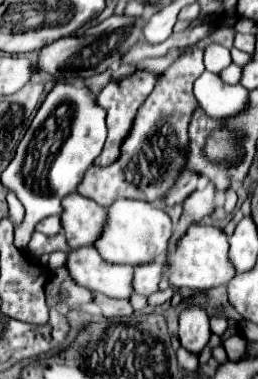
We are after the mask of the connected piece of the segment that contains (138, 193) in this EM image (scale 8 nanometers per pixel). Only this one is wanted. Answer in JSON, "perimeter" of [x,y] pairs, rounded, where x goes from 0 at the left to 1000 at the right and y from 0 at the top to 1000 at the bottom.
{"perimeter":[[[764,119],[725,124],[686,150],[686,161],[609,203],[601,235],[539,282],[523,325],[469,383],[461,420],[407,441],[345,441],[298,509],[399,546],[415,546],[415,536],[438,541],[453,525],[531,525],[562,536],[609,536],[640,525],[655,499],[686,483],[725,441],[733,325],[740,303],[771,282],[748,251],[748,219],[779,187],[795,187],[787,129]]]}

